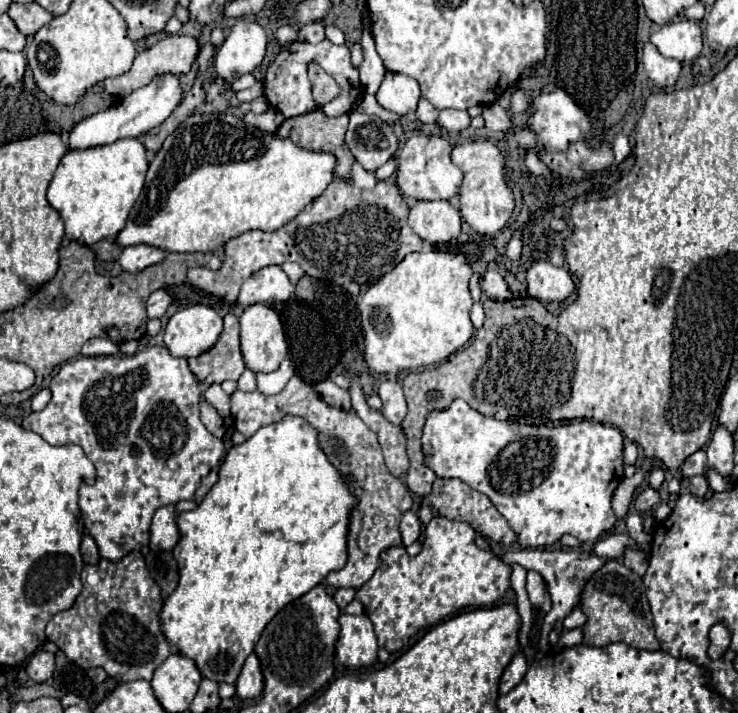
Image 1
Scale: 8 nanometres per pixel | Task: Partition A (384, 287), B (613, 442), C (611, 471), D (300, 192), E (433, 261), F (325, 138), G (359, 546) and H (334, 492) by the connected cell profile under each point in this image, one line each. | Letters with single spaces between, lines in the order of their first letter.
A E
B C
D
F
G
H

